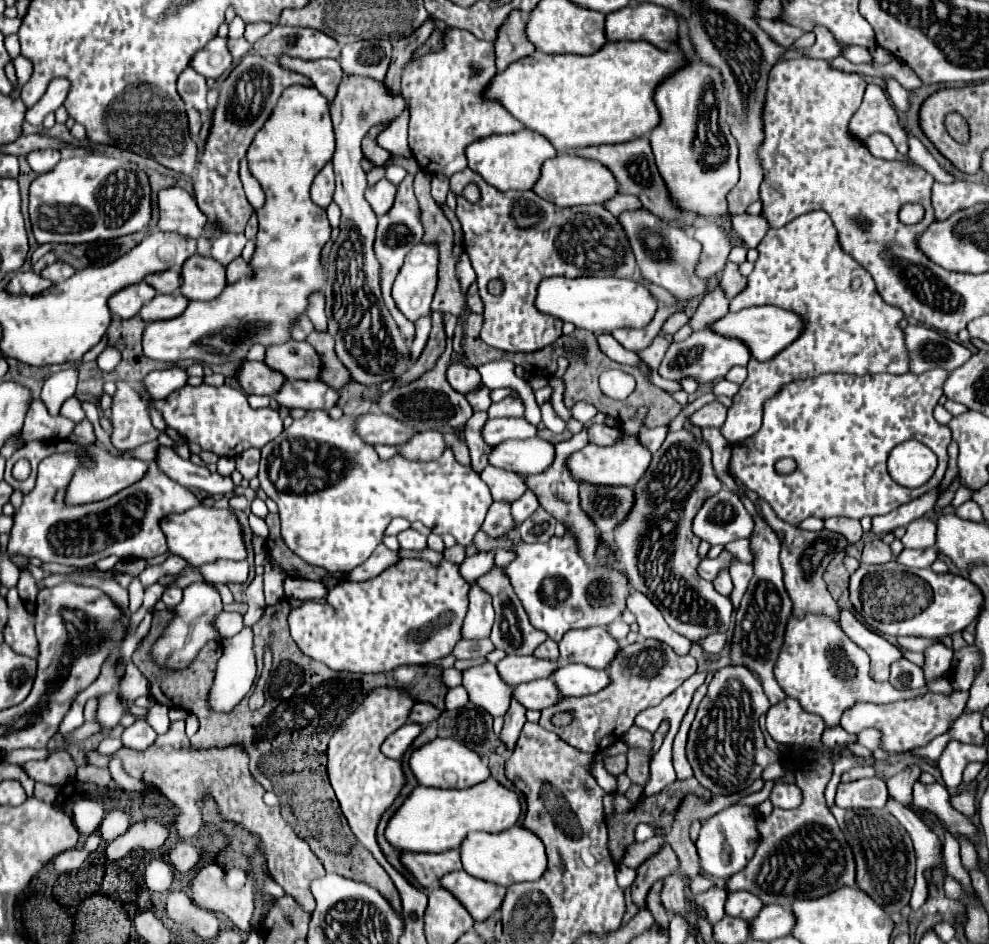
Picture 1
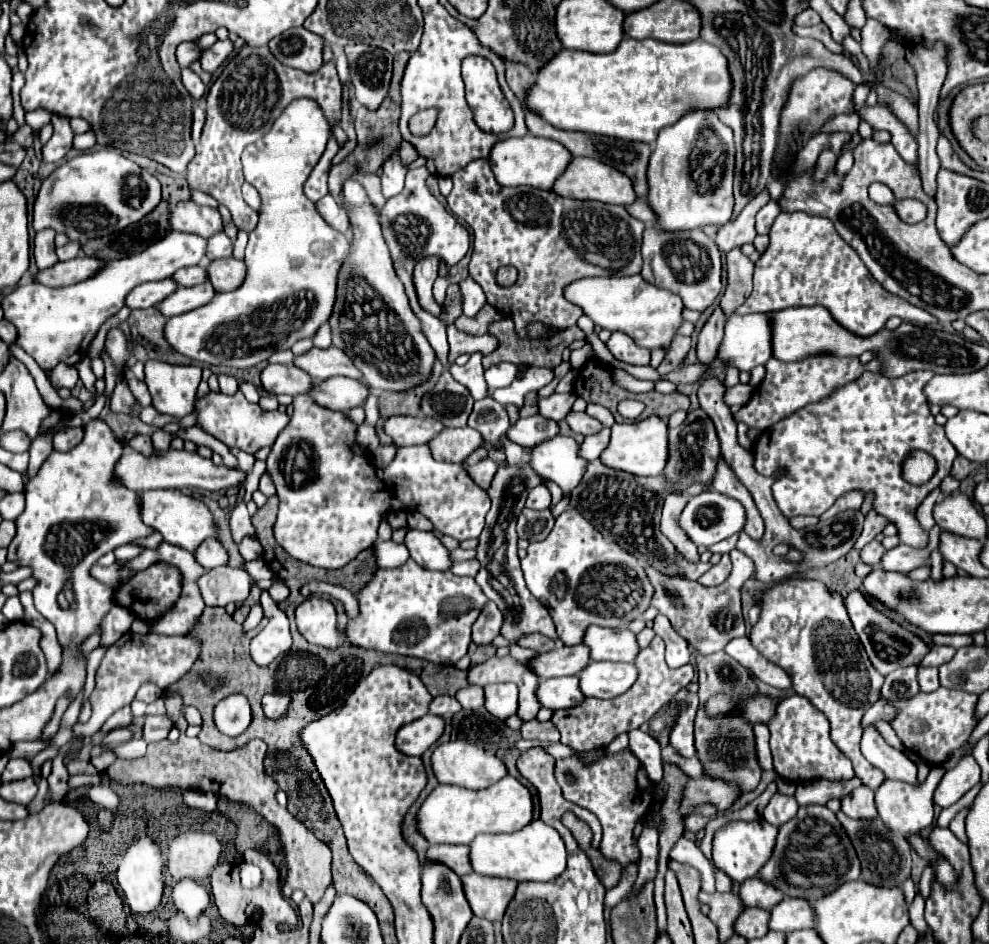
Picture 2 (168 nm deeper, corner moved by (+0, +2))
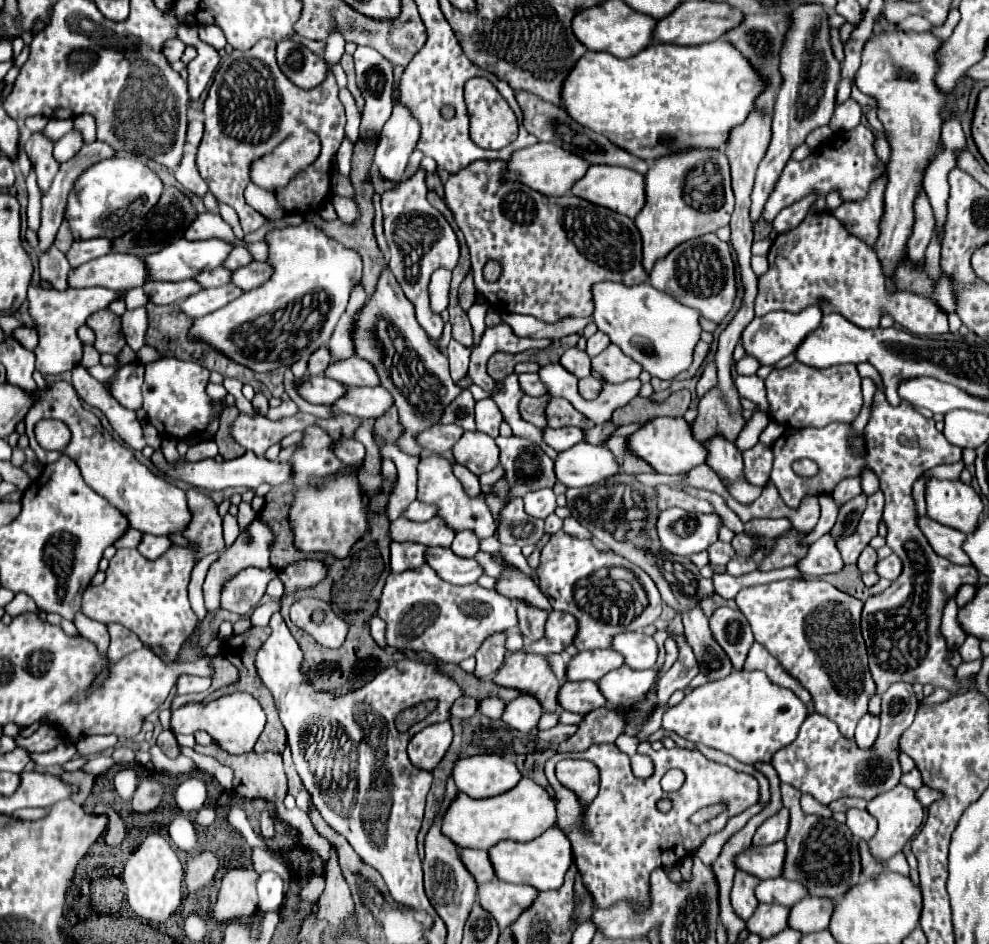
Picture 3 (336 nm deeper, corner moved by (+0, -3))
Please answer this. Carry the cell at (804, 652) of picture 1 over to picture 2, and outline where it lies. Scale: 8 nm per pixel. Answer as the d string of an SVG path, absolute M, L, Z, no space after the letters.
M790 578L790 580L778 582L770 592L762 594L758 598L758 604L762 608L762 618L750 632L752 646L762 656L766 656L770 662L784 668L792 680L792 690L806 696L828 718L832 742L840 748L842 754L846 754L852 760L856 776L862 778L862 782L866 786L876 790L886 780L886 776L882 774L882 770L878 770L876 766L866 762L866 758L860 752L860 736L862 736L860 718L862 718L862 712L866 712L870 706L874 706L882 698L880 690L884 684L884 676L878 674L878 670L868 660L866 650L860 644L860 640L850 624L846 608L842 606L842 596L836 592L830 592L822 582Z

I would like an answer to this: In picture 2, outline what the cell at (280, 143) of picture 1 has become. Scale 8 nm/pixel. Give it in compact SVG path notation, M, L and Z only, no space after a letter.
M296 98L284 108L268 134L246 146L242 154L244 178L258 190L262 198L262 206L258 210L260 220L256 230L250 232L250 242L246 246L246 278L240 288L216 294L206 306L168 318L164 326L164 340L176 352L210 366L250 368L264 362L278 348L288 350L296 340L312 336L314 330L318 330L318 326L330 318L330 310L334 306L334 282L346 258L348 240L344 234L330 228L330 224L316 210L316 204L304 194L304 182L318 164L328 138L330 124L322 108L310 98Z

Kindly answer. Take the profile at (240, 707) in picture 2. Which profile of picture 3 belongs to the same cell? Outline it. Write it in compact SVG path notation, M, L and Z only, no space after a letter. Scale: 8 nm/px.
M246 693L222 695L220 699L210 703L186 703L184 707L172 711L172 729L176 733L194 735L196 731L206 731L224 751L232 755L250 753L264 729L264 723L266 723L266 715L260 703Z

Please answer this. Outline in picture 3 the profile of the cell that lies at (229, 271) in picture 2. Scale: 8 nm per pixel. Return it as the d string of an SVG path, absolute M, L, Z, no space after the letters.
M252 261L250 265L242 267L242 269L236 269L234 271L234 279L232 283L242 287L244 291L250 291L250 289L256 289L260 287L262 283L266 283L272 275L272 265L270 263L260 263L260 261Z

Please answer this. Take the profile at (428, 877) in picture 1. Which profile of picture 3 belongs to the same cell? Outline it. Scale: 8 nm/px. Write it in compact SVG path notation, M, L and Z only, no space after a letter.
M462 849L462 861L466 867L470 867L470 873L478 883L488 883L496 879L494 867L490 863L488 851L478 851L478 849Z

